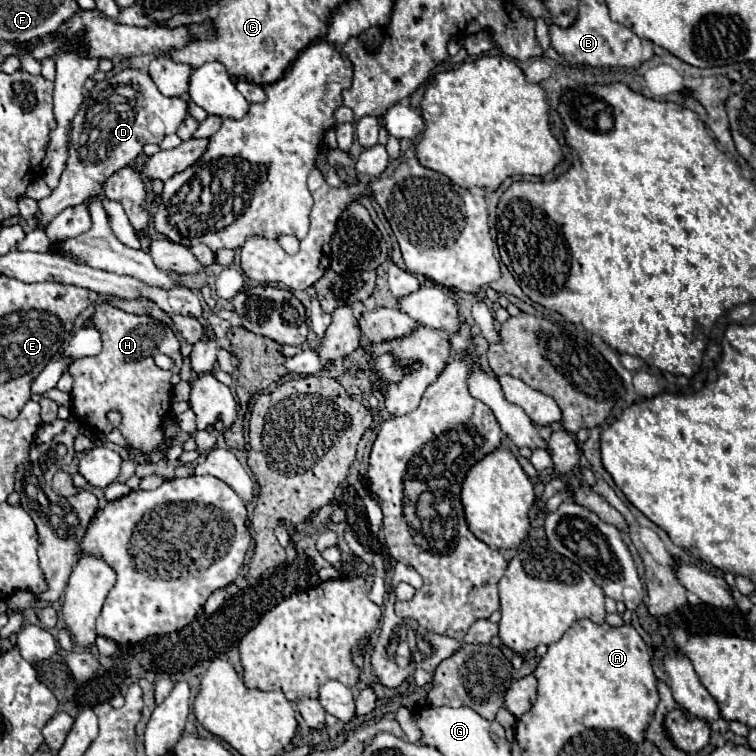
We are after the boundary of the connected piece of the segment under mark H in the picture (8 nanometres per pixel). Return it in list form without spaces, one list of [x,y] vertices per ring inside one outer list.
[[[102,302],[94,308],[92,316],[86,318],[82,322],[82,326],[92,326],[100,332],[102,336],[102,350],[96,356],[90,358],[76,358],[70,362],[68,372],[74,378],[74,388],[72,388],[72,414],[92,432],[112,432],[112,422],[108,420],[108,412],[116,410],[122,416],[122,424],[120,424],[120,432],[126,438],[126,442],[132,448],[138,448],[146,454],[156,454],[166,450],[166,436],[164,436],[164,428],[162,422],[166,418],[166,414],[170,412],[172,406],[172,384],[170,378],[174,372],[166,372],[160,370],[152,356],[154,352],[162,352],[166,356],[170,356],[174,360],[174,368],[182,368],[182,356],[180,356],[180,342],[174,336],[170,326],[164,326],[160,322],[156,322],[150,316],[136,316],[136,314],[128,314],[122,312],[114,306],[110,306],[108,302]]]

